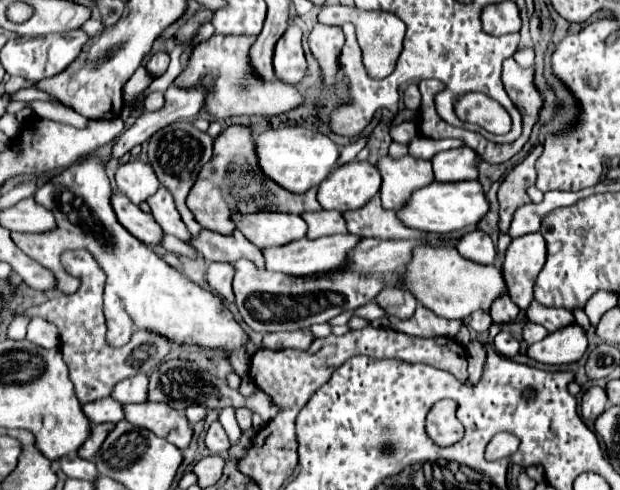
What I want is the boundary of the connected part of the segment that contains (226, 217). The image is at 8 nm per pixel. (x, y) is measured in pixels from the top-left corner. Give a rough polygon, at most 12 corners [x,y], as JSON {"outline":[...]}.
{"outline":[[227,127],[187,195],[195,221],[223,235],[231,211],[321,211],[255,163],[247,127]]}

